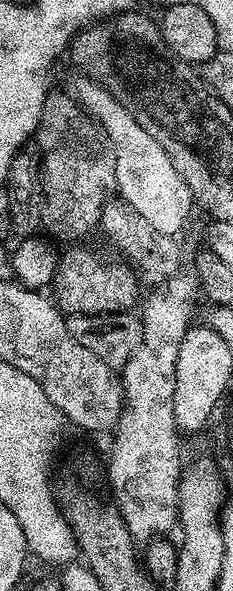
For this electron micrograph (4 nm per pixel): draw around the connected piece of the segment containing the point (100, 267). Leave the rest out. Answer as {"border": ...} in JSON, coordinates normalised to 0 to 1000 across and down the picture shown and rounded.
{"border":[[[373,415],[292,416],[305,420],[249,433],[249,452],[227,474],[227,491],[236,489],[240,499],[232,504],[245,508],[249,525],[288,533],[403,536],[558,528],[562,518],[579,511],[584,518],[605,506],[597,472],[575,465],[584,460],[541,443],[489,452],[485,447],[455,445],[416,426],[356,416]]]}

